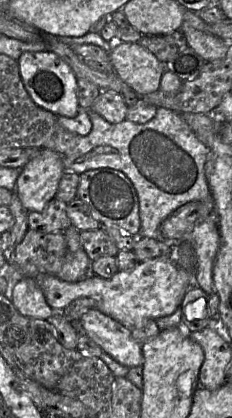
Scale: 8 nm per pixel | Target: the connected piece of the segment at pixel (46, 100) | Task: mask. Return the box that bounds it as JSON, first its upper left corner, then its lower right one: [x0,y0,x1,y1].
[17,50,78,118]

